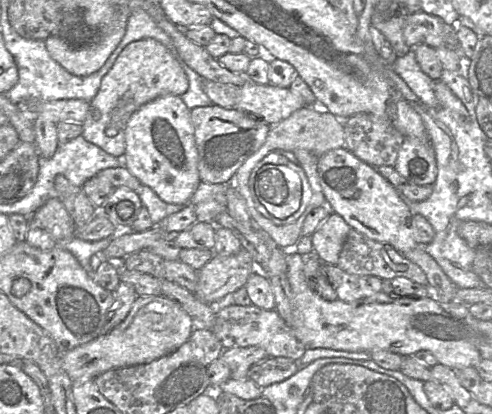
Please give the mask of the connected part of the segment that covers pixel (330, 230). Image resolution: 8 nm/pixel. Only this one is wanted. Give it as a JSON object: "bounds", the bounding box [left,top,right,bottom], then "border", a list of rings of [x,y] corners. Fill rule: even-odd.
{"bounds":[311,212,351,265],"border":[[[331,212],[311,235],[316,257],[324,263],[337,265],[343,244],[351,229],[342,216]]]}

